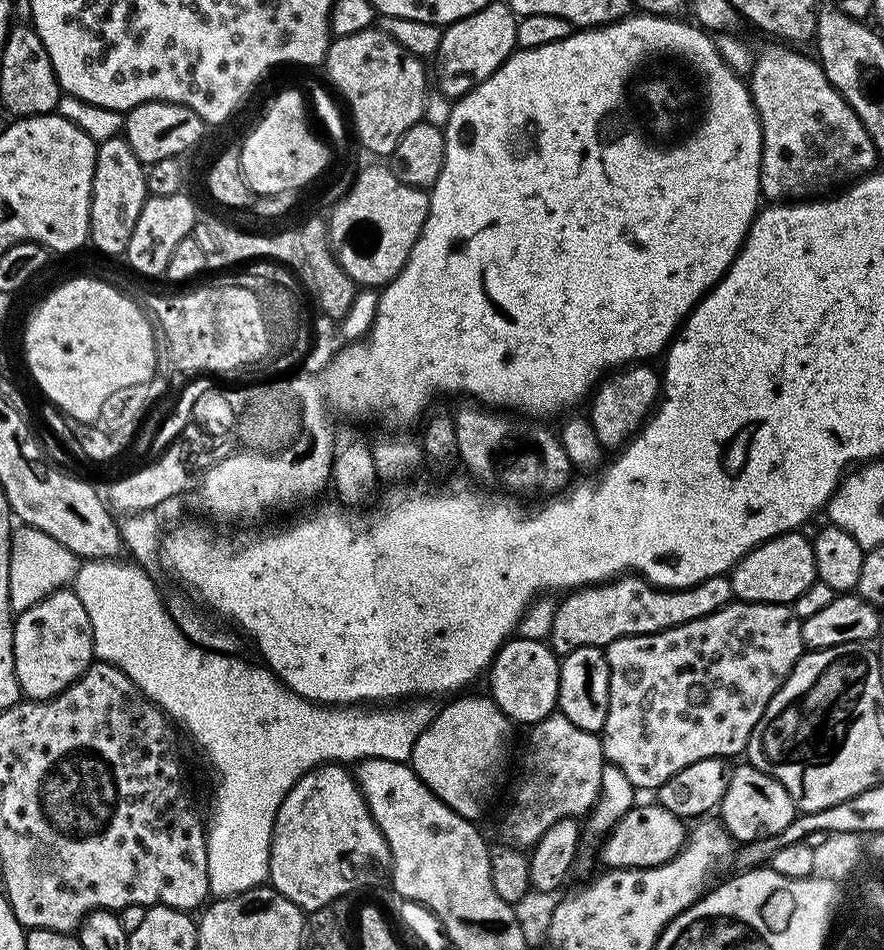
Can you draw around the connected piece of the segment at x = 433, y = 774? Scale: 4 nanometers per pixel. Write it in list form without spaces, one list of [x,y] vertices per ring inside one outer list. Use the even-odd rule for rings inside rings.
[[[487,695],[463,696],[449,699],[449,704],[431,717],[428,727],[412,743],[410,767],[442,803],[475,821],[504,760],[510,721]]]

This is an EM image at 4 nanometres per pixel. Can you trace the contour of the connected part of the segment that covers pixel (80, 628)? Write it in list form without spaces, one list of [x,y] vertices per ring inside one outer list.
[[[71,587],[56,589],[45,600],[39,600],[34,606],[30,606],[15,617],[14,670],[20,683],[21,693],[29,701],[50,700],[58,693],[66,691],[87,670],[93,660],[90,618],[86,618],[86,606],[82,606],[82,598],[78,598],[78,594]]]

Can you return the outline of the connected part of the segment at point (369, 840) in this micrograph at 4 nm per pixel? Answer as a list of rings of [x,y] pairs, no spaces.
[[[329,762],[313,768],[286,794],[272,827],[272,845],[268,859],[268,880],[271,887],[277,888],[290,902],[298,907],[307,905],[316,908],[324,904],[328,896],[336,896],[336,892],[344,892],[360,872],[360,864],[368,860],[368,864],[381,864],[382,844],[384,836],[376,825],[376,819],[368,809],[367,799],[358,783],[357,777],[347,772],[340,762]]]

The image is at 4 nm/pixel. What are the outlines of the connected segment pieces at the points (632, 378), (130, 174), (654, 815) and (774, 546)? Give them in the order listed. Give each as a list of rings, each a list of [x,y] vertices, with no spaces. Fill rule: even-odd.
[[[635,364],[613,371],[593,391],[590,421],[605,449],[619,449],[645,423],[646,417],[653,411],[662,382],[659,373],[648,367],[650,366],[646,364]]]
[[[117,134],[98,144],[92,183],[92,205],[88,215],[91,247],[96,247],[108,256],[123,257],[127,253],[130,234],[134,234],[138,214],[142,214],[144,201],[149,197],[145,171],[145,165],[140,163],[123,135]]]
[[[659,802],[637,803],[619,820],[607,837],[604,860],[609,869],[613,868],[652,868],[674,859],[686,843],[685,821],[666,810]]]
[[[803,531],[781,532],[774,539],[751,548],[749,552],[731,569],[732,594],[737,601],[749,604],[786,604],[791,605],[804,591],[818,580],[816,563],[812,553],[812,540],[804,537]]]

